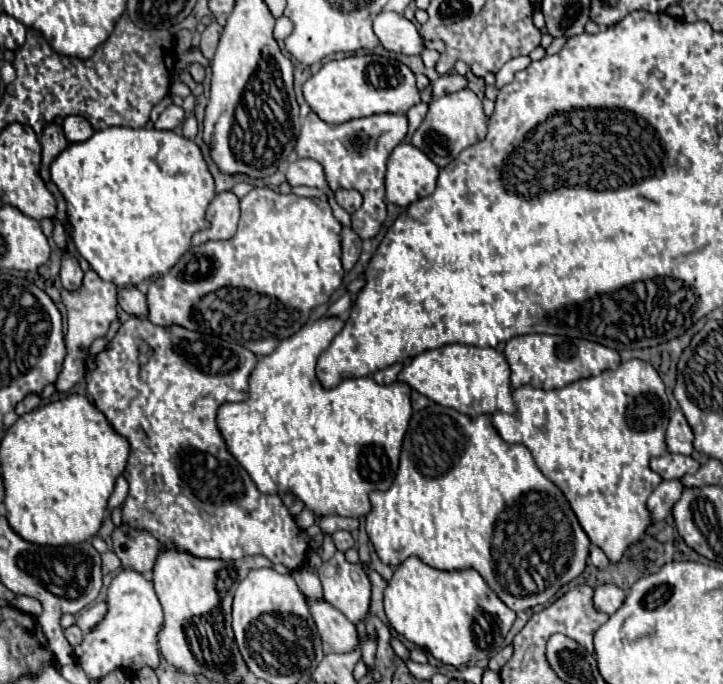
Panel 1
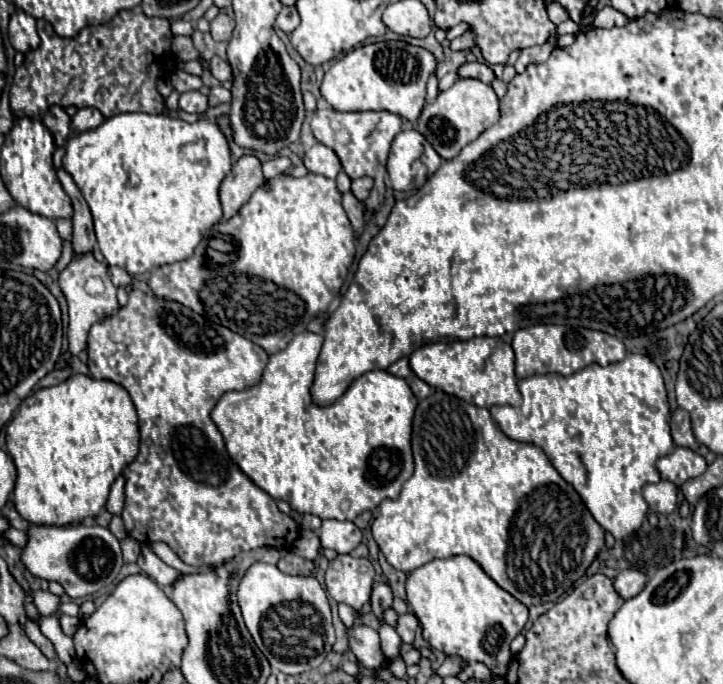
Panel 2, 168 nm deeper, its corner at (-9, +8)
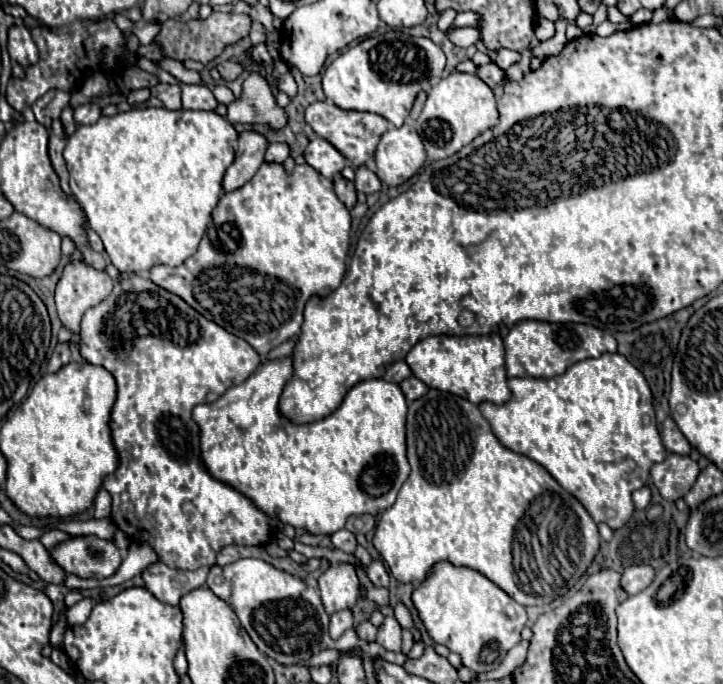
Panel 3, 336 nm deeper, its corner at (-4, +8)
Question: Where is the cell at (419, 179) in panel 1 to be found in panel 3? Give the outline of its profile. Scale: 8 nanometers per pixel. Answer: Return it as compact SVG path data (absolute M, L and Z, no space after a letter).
M406 122L400 128L390 128L380 138L374 160L380 180L394 188L410 180L424 166L426 150L416 128Z

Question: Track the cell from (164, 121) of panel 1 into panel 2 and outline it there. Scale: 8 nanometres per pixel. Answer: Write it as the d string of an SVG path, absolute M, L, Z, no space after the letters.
M189 90L179 96L179 108L193 114L205 114L209 108L209 98L199 90Z

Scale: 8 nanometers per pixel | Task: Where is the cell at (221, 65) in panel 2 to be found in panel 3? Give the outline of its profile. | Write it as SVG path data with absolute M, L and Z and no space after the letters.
M224 60L224 62L220 62L218 66L216 66L216 70L220 72L220 76L226 80L226 82L230 82L230 80L236 80L240 74L242 74L242 66L240 64L236 64L236 62L230 62L230 60Z

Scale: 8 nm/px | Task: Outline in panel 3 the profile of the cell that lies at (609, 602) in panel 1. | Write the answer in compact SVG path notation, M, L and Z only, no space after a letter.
M646 564L640 566L630 566L622 572L620 578L620 586L628 592L628 594L638 594L642 592L650 582L654 580L654 570Z

